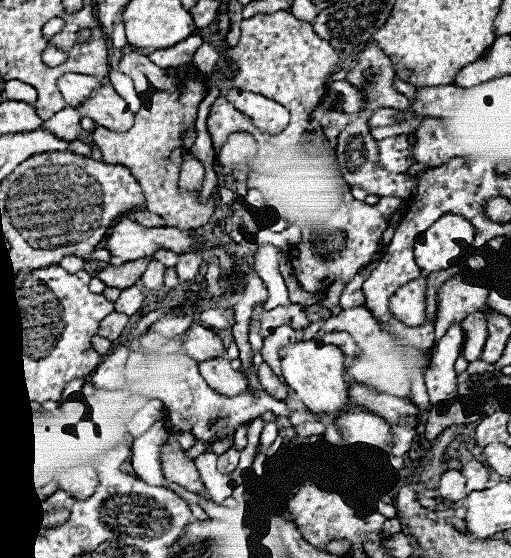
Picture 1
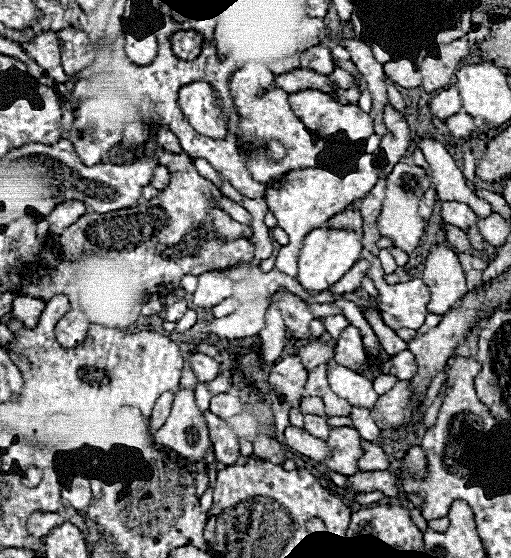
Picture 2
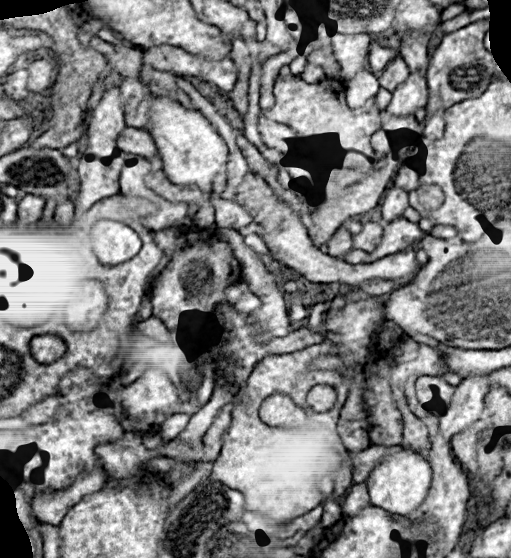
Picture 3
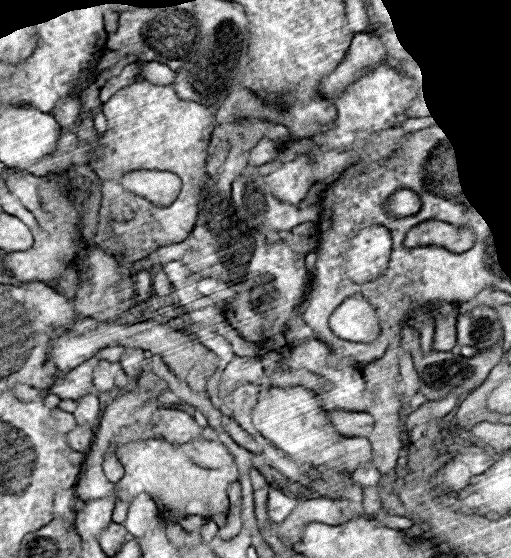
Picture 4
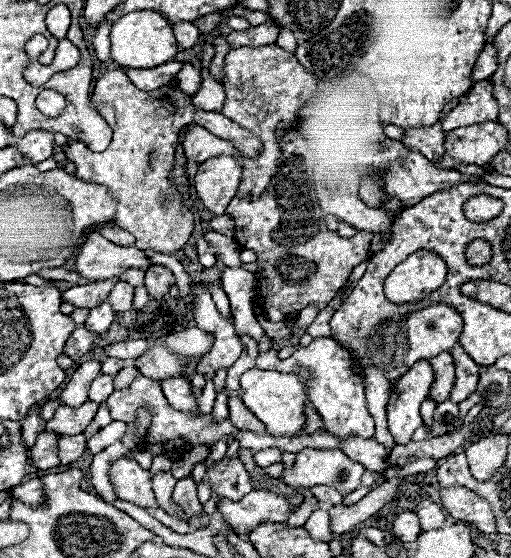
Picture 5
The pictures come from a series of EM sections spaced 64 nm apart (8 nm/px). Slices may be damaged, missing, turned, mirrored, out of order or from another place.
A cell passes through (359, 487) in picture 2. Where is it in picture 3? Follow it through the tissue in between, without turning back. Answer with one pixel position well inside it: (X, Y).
(413, 48)

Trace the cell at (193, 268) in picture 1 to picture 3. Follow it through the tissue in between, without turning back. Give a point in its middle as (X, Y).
(338, 244)

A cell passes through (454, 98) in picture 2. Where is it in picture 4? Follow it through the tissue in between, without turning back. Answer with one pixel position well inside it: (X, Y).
(476, 458)

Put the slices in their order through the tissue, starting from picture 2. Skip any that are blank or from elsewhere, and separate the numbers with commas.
2, 5, 1, 4, 3

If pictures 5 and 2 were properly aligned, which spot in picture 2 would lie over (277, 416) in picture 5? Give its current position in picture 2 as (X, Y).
(348, 249)

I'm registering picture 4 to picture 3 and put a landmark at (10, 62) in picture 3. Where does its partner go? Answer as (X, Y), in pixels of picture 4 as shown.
(493, 477)

